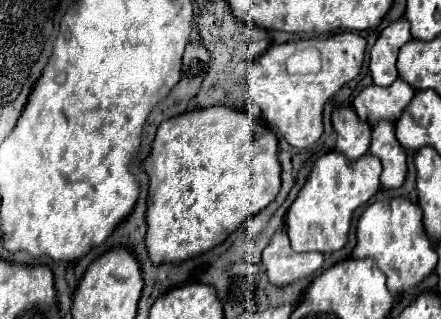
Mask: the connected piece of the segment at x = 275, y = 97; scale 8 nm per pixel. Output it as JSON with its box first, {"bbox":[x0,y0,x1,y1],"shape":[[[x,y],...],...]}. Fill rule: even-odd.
{"bbox":[246,32,366,148],"shape":[[[342,32],[324,40],[294,40],[288,44],[272,44],[248,70],[246,86],[248,100],[252,100],[264,114],[270,128],[286,138],[294,148],[312,146],[324,132],[322,108],[346,82],[358,76],[366,52],[366,40],[354,32]],[[316,48],[320,54],[320,70],[316,74],[288,74],[286,60],[302,50]]]}

